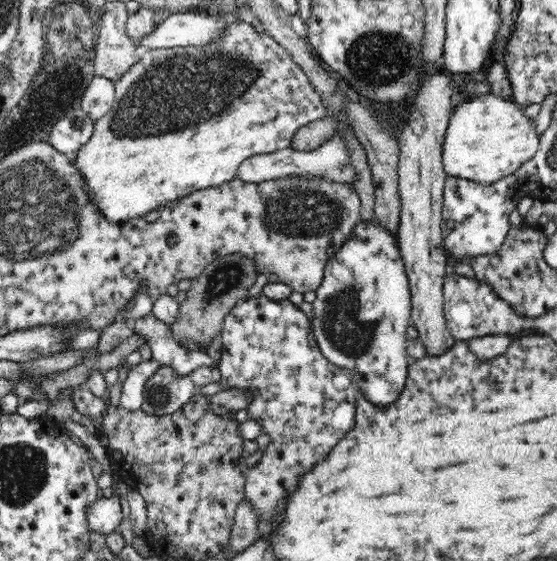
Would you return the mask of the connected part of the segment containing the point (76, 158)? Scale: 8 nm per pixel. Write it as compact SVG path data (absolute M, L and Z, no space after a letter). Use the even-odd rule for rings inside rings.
M245 21L231 23L222 37L207 46L195 47L174 47L159 48L148 51L142 55L141 62L137 62L131 72L121 76L121 80L114 84L115 98L112 109L104 118L94 122L93 135L87 144L81 146L73 156L73 165L79 171L81 180L86 186L90 203L95 207L97 214L101 213L109 223L120 225L129 222L132 218L145 217L149 212L163 209L163 207L179 197L189 196L197 190L217 188L236 178L238 168L247 158L269 154L278 150L289 148L293 134L297 130L328 116L327 108L322 98L316 94L315 88L311 85L309 78L288 54L288 51L281 47L275 39L267 33L258 34L253 27Z

